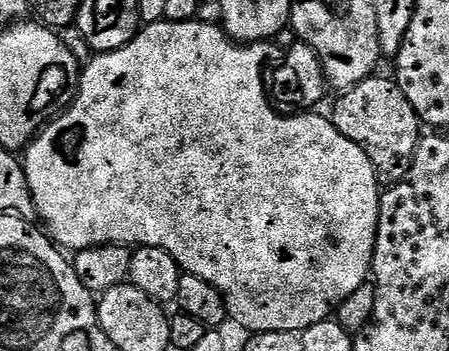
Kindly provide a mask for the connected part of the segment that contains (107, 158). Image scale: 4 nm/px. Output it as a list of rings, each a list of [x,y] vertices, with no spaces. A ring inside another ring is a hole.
[[[205,18],[188,22],[161,20],[159,24],[147,24],[132,42],[128,42],[128,46],[95,55],[94,61],[81,69],[78,92],[70,107],[49,121],[24,149],[24,167],[34,212],[43,220],[41,223],[45,231],[59,249],[70,248],[79,252],[97,244],[163,248],[172,254],[183,273],[204,278],[204,282],[212,282],[212,286],[220,290],[226,303],[227,317],[235,320],[240,327],[247,328],[247,333],[288,330],[301,334],[308,326],[331,319],[337,313],[340,302],[371,279],[380,210],[376,170],[372,170],[368,154],[336,130],[333,119],[326,117],[325,120],[314,112],[277,116],[258,73],[263,45],[237,43],[226,35],[225,28],[214,24],[209,24]]]

